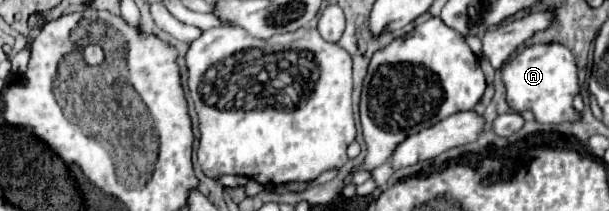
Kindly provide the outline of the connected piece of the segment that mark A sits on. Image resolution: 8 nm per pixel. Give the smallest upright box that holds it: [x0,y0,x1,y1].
[503,44,581,124]

